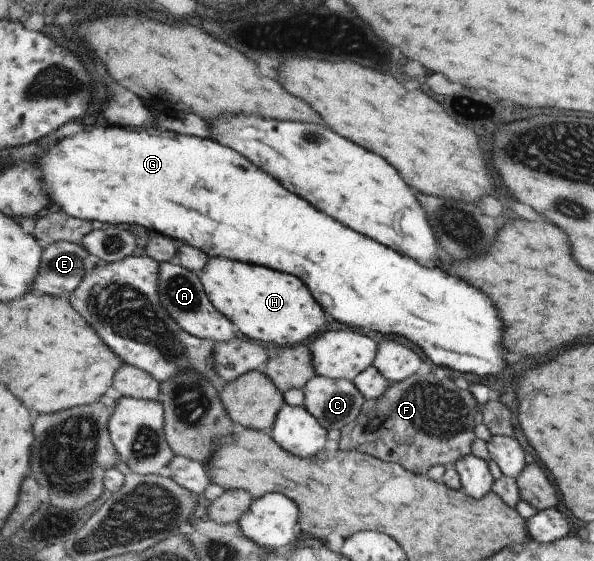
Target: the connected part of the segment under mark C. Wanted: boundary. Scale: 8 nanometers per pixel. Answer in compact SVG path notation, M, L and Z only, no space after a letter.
M318 374L301 390L305 407L326 430L342 431L344 428L348 428L361 415L367 400L365 396L362 396L362 392L358 390L358 385L354 384L354 381L334 380Z

